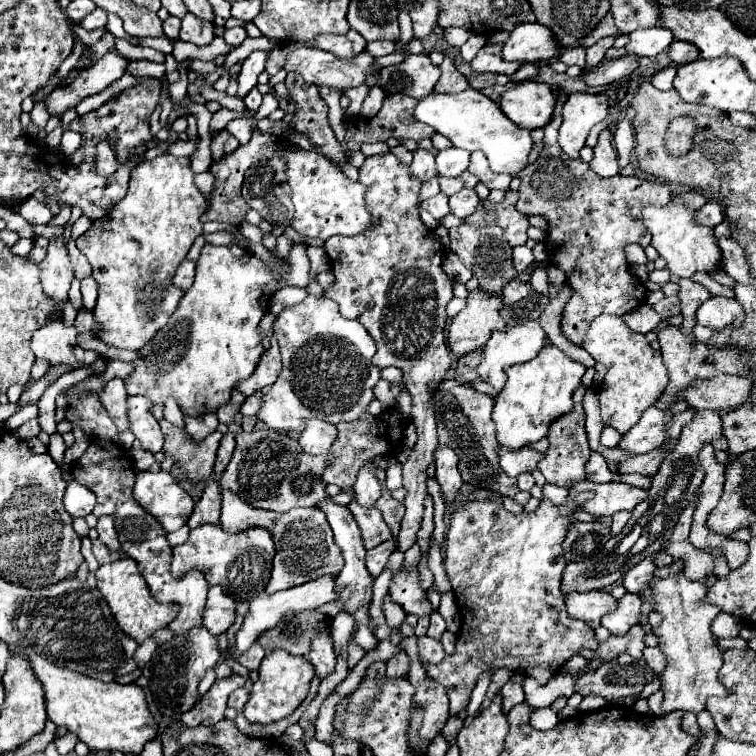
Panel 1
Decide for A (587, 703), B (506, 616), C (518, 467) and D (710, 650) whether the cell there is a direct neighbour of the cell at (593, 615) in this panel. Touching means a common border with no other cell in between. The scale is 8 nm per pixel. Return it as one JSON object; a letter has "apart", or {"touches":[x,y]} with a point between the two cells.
{"A":"apart","B":{"touches":[575,618]},"C":"apart","D":"apart"}

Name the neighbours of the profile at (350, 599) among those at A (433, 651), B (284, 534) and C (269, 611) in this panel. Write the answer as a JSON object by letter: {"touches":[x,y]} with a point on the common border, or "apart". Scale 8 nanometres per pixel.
{"A":"apart","B":{"touches":[333,537]},"C":{"touches":[339,585]}}

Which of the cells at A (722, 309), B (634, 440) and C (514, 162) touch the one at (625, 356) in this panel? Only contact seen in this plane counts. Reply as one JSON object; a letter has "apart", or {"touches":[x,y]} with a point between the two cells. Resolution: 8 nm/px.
{"A":"apart","B":{"touches":[638,420]},"C":"apart"}

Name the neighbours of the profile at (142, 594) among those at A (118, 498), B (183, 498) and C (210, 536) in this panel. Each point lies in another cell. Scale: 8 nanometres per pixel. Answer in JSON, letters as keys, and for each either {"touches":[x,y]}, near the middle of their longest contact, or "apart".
{"A":{"touches":[150,590]},"B":"apart","C":"apart"}

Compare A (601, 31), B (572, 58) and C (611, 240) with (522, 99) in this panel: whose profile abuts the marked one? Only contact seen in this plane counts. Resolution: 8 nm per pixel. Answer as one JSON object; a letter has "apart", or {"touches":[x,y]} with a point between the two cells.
{"A":"apart","B":"apart","C":{"touches":[553,109]}}

